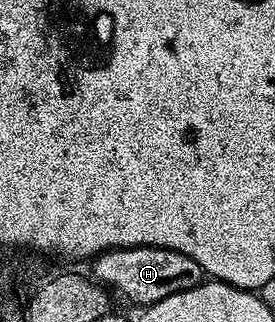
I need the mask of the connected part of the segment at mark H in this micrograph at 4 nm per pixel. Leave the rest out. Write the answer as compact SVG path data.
M115 247L112 251L102 251L94 256L91 265L90 274L95 282L103 284L118 298L120 295L131 303L139 303L138 305L156 303L175 291L195 287L205 279L201 265L197 265L193 257L185 257L185 253L160 247Z

